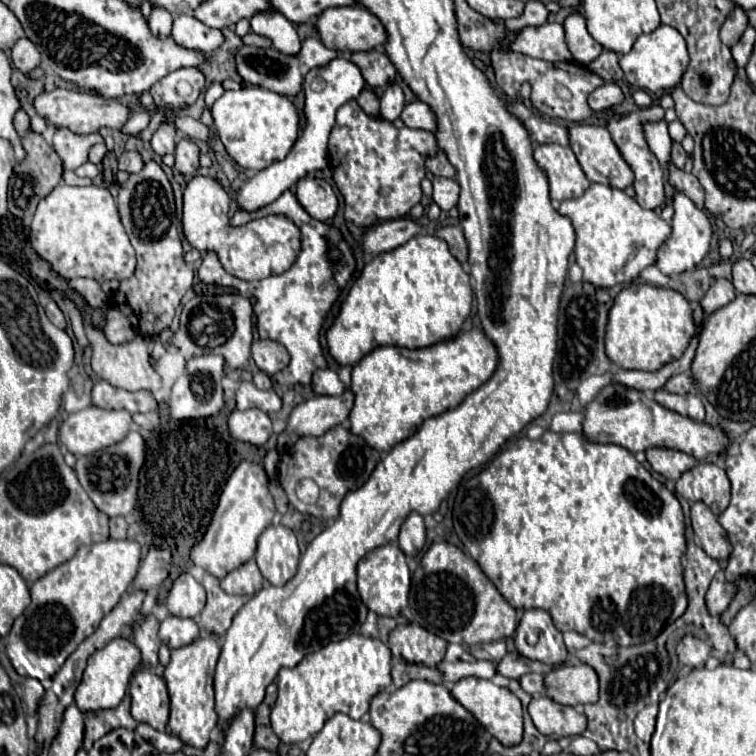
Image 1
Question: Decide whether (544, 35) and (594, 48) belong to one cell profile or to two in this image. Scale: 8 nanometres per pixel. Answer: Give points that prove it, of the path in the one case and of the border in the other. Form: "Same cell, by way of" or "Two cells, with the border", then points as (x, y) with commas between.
Two cells, with the border (562, 21), (562, 24), (565, 29), (565, 36), (568, 44), (568, 49), (570, 49), (570, 53), (572, 53), (572, 57), (575, 59), (575, 62)

